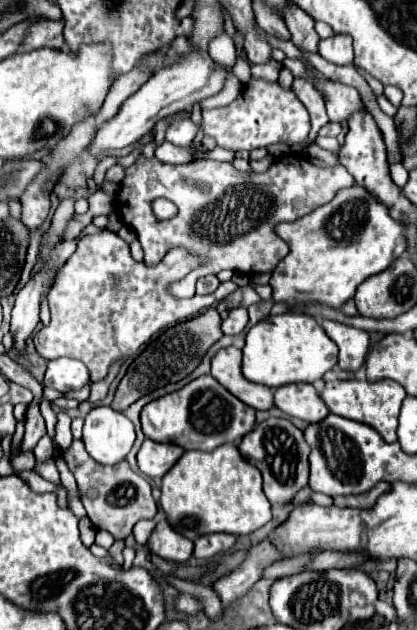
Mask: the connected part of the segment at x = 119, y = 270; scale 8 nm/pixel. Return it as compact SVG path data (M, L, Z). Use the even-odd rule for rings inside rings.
M102 230L84 236L48 292L52 320L34 336L36 352L46 360L60 356L82 360L90 372L90 380L102 380L112 362L130 358L162 328L186 322L238 290L238 284L230 280L222 282L216 292L206 296L196 294L178 300L170 296L166 292L168 284L184 278L192 268L196 268L196 264L198 260L184 248L172 248L160 264L146 268L146 264L140 264L130 256L130 246L120 240L116 232Z

